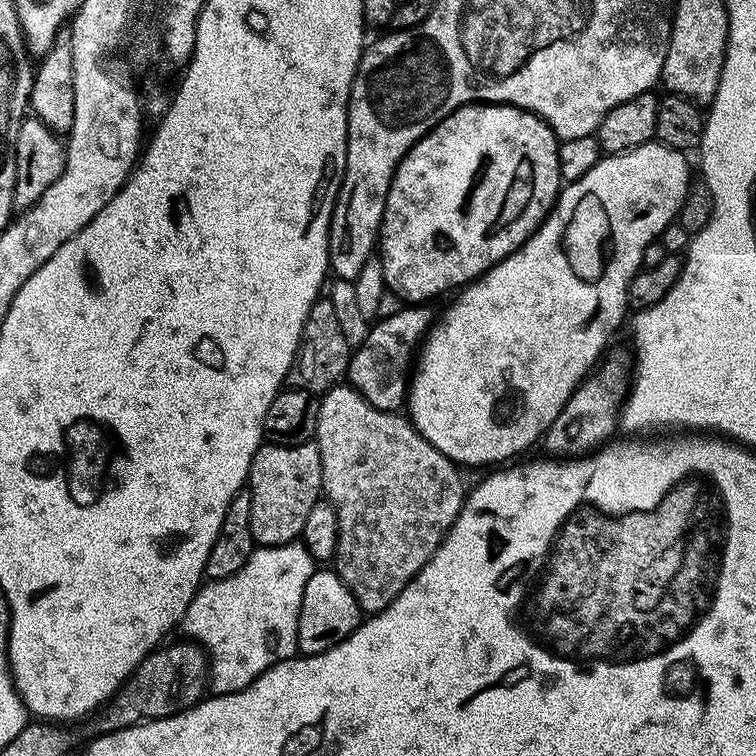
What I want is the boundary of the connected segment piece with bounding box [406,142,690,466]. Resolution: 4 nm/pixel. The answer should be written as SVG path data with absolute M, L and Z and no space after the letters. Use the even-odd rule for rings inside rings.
M659 142L643 144L629 152L605 155L594 166L594 170L590 170L590 174L563 185L552 211L517 252L510 253L501 264L495 264L479 280L467 285L457 295L459 297L449 306L445 316L441 319L439 317L429 329L421 345L409 383L406 410L412 425L420 431L422 438L426 438L426 442L430 442L430 446L437 448L443 456L450 458L457 466L500 464L503 460L526 451L535 440L537 443L543 437L544 431L554 422L554 418L562 414L566 402L576 393L576 389L597 367L598 361L605 355L604 347L607 346L608 339L615 334L616 327L623 322L624 312L629 311L628 287L634 270L642 265L642 250L646 250L650 242L658 240L666 230L666 226L673 224L679 217L680 207L690 187L688 159L689 157L677 148L668 148Z

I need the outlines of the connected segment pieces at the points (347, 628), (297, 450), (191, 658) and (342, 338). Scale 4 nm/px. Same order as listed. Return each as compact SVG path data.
M334 570L328 572L313 571L310 582L306 582L306 590L302 590L302 606L298 610L298 630L296 631L296 647L305 656L313 656L319 652L330 650L340 644L362 622L362 613L354 594L342 582L342 578Z
M315 442L282 446L281 444L261 443L260 449L250 462L246 487L250 494L250 534L257 545L265 548L282 546L299 541L302 526L310 514L314 502L322 499L322 458Z
M165 643L148 655L133 670L132 677L112 695L112 699L83 721L82 727L88 738L126 730L135 724L144 724L147 720L176 716L205 699L206 689L210 684L210 661L199 644L183 643Z
M317 298L306 314L300 344L296 347L296 357L292 360L286 377L287 387L301 388L317 394L327 392L345 379L352 350L353 345L346 342L346 334L342 334L342 326L334 315L334 302L326 298Z

